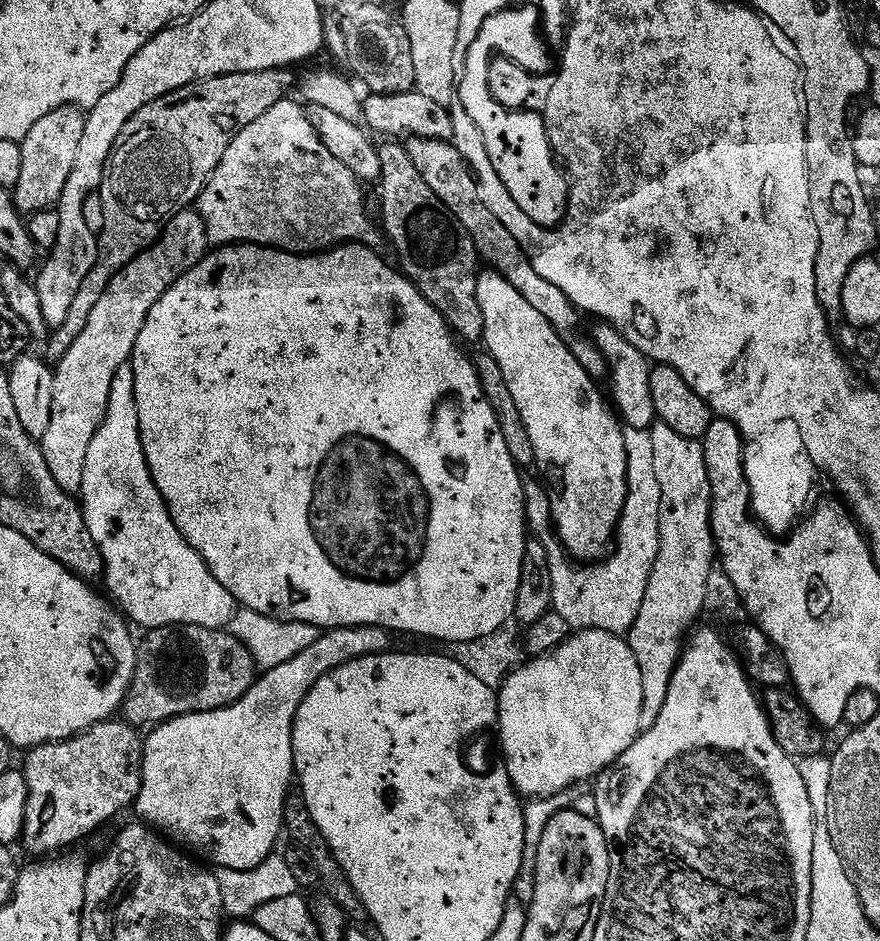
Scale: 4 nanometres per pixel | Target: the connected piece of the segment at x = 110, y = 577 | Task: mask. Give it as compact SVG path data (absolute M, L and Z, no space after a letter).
M131 363L124 364L122 370L114 374L106 418L98 434L94 434L94 442L90 442L90 451L86 453L86 470L82 473L78 496L82 501L90 538L94 538L104 559L103 577L108 580L107 591L116 607L133 625L141 624L144 630L169 628L171 624L224 630L231 625L232 617L238 611L236 599L230 590L226 590L226 586L222 586L222 582L218 582L218 578L214 578L208 563L200 557L198 550L194 550L194 546L190 546L190 542L186 542L178 526L174 526L174 518L170 518L170 510L158 486L154 486L140 437Z

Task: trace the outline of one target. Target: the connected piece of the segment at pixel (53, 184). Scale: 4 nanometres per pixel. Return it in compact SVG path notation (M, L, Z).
M71 104L58 110L50 110L50 114L46 114L46 118L41 118L31 128L30 134L26 134L26 138L20 141L22 174L18 177L18 186L14 190L16 208L19 212L43 212L59 205L62 190L66 190L66 181L70 179L70 170L74 170L74 162L78 159L82 134L86 134L85 109Z

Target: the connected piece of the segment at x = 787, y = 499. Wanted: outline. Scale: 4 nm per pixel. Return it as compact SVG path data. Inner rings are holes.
M783 419L782 422L767 427L762 434L751 437L744 449L744 473L751 491L753 515L771 535L788 535L807 513L806 508L814 492L816 476L818 477L818 469L805 450L798 424L792 419Z

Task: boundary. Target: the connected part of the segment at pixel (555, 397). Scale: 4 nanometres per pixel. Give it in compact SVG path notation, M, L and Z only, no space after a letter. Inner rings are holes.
M481 271L478 278L478 306L482 306L482 318L484 319L483 347L494 358L494 362L498 362L498 366L502 366L506 386L510 386L510 394L514 394L514 402L522 413L522 422L526 422L526 426L530 430L530 442L534 442L534 458L536 459L534 468L550 498L554 531L569 556L580 562L598 562L610 550L610 545L615 539L616 527L620 524L622 510L628 498L628 459L626 458L626 442L621 421L618 419L613 405L606 399L605 393L603 396L596 389L599 388L597 381L593 380L590 374L586 374L586 370L582 370L578 358L574 358L569 341L558 335L554 326L550 326L550 322L546 322L546 318L542 318L542 314L538 314L538 310L534 310L534 306L530 306L530 302L526 302L526 298L522 298L522 294L518 294L518 290L514 290L514 286L510 286L510 282L506 282L506 278L502 278L500 272Z

